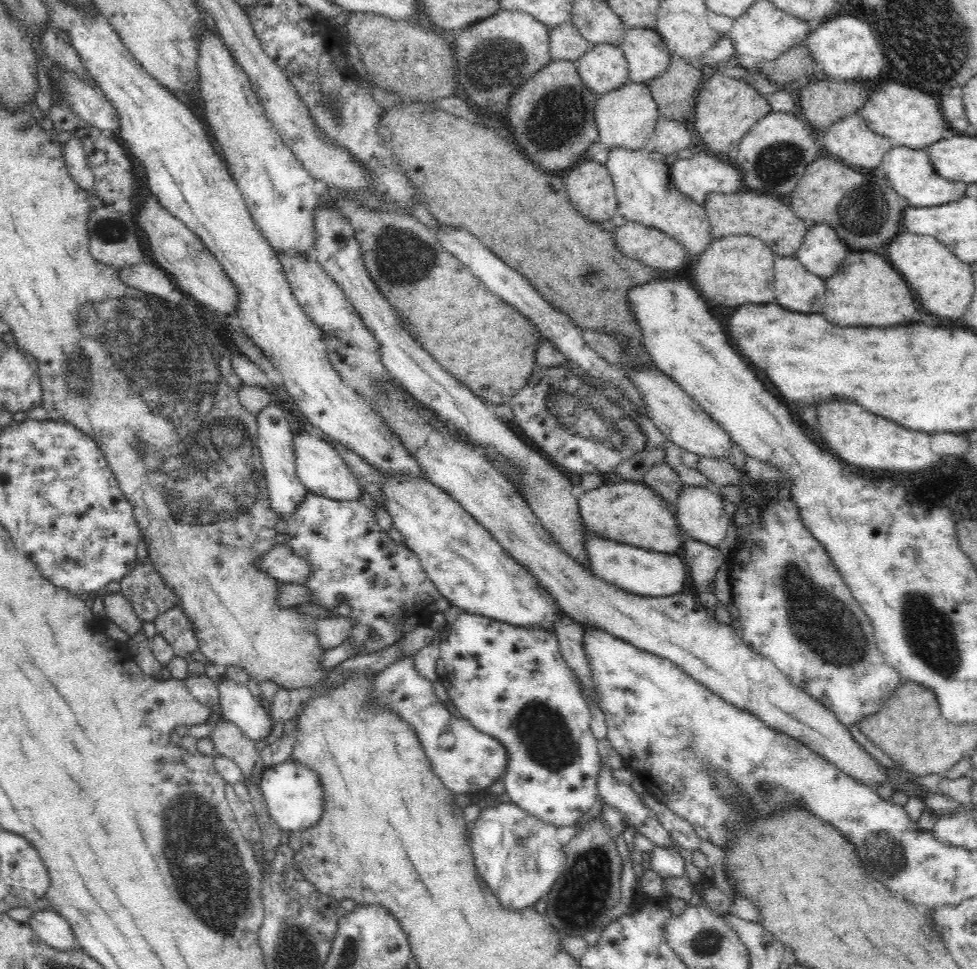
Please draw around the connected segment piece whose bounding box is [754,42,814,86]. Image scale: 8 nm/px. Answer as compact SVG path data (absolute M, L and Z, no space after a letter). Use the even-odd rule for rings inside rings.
M805 43L796 44L790 50L772 60L756 61L754 71L764 76L770 83L784 85L797 81L802 76L814 77L813 58L805 47Z

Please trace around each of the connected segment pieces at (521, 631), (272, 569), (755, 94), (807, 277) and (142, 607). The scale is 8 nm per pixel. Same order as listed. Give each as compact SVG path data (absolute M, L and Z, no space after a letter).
M461 612L457 619L448 626L448 631L446 640L440 643L439 657L436 660L437 681L445 686L448 698L456 706L460 716L463 716L476 730L493 736L505 746L508 764L504 775L504 786L511 802L526 813L538 818L542 823L550 823L557 826L557 828L574 825L598 800L597 786L602 762L596 747L598 740L590 731L591 718L588 705L586 705L584 696L582 696L579 684L574 679L572 669L566 664L561 655L556 635L551 630L539 626L522 628L521 626L512 626L507 622L500 622L478 614L468 614L467 612Z
M279 540L264 556L254 560L263 574L278 583L304 584L312 572L308 559L298 556L292 547Z
M712 70L701 85L694 108L695 128L702 147L712 153L728 154L730 150L738 148L751 126L772 112L768 101L746 79Z
M775 256L773 274L776 303L801 314L821 313L825 304L825 279L808 272L796 256Z
M149 558L143 563L137 560L131 573L119 582L121 593L131 602L136 616L143 622L153 621L159 614L179 604L179 598L163 583Z

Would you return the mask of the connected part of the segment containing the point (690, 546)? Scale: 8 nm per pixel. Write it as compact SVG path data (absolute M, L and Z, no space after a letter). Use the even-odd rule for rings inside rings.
M684 537L680 553L688 568L694 589L698 592L711 591L711 582L716 578L716 572L725 562L721 550L708 546L705 542Z

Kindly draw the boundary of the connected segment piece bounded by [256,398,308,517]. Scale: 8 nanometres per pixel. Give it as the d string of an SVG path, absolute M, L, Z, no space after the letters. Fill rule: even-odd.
M275 398L259 412L257 424L258 440L256 442L263 462L261 477L266 481L270 507L280 517L291 515L308 492L295 471L294 432L292 432L288 420L284 417L282 408L276 405Z

